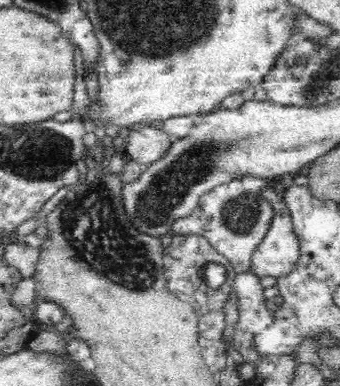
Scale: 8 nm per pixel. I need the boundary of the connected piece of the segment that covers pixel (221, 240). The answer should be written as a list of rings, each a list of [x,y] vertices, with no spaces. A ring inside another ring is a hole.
[[[247,175],[209,190],[200,198],[198,207],[189,216],[174,222],[172,235],[204,236],[231,263],[236,274],[250,272],[253,253],[261,246],[273,220],[273,207],[261,193],[269,182],[267,179]]]

